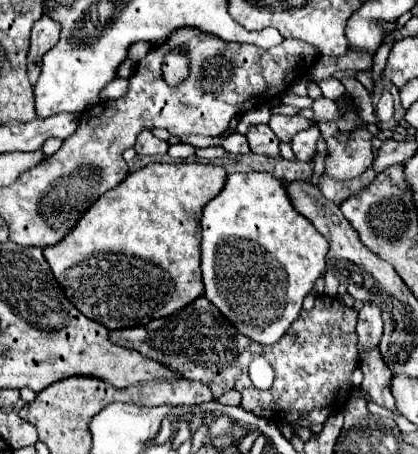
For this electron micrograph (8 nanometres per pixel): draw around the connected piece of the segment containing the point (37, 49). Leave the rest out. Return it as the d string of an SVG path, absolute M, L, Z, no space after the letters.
M43 16L31 30L31 48L27 54L27 74L31 84L35 84L39 78L43 54L49 48L53 48L57 40L59 40L59 26L49 16Z

